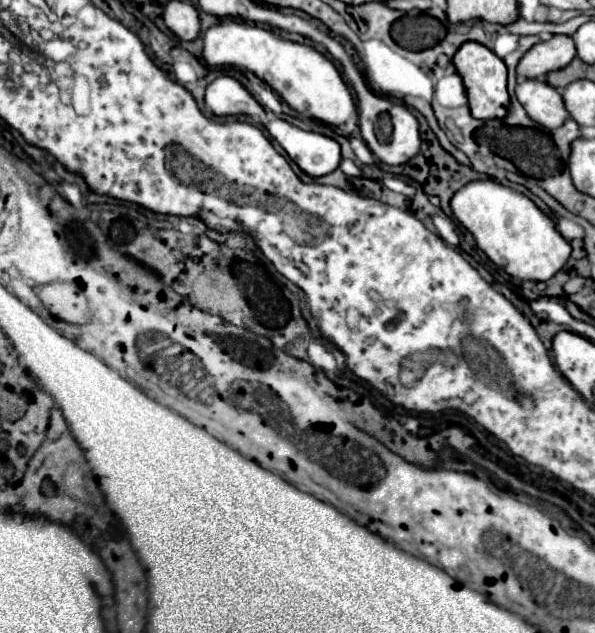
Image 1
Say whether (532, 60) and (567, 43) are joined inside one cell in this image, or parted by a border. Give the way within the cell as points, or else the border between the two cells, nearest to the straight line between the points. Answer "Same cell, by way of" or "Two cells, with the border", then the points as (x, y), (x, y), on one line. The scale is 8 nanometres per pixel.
Same cell, by way of (562, 48)

